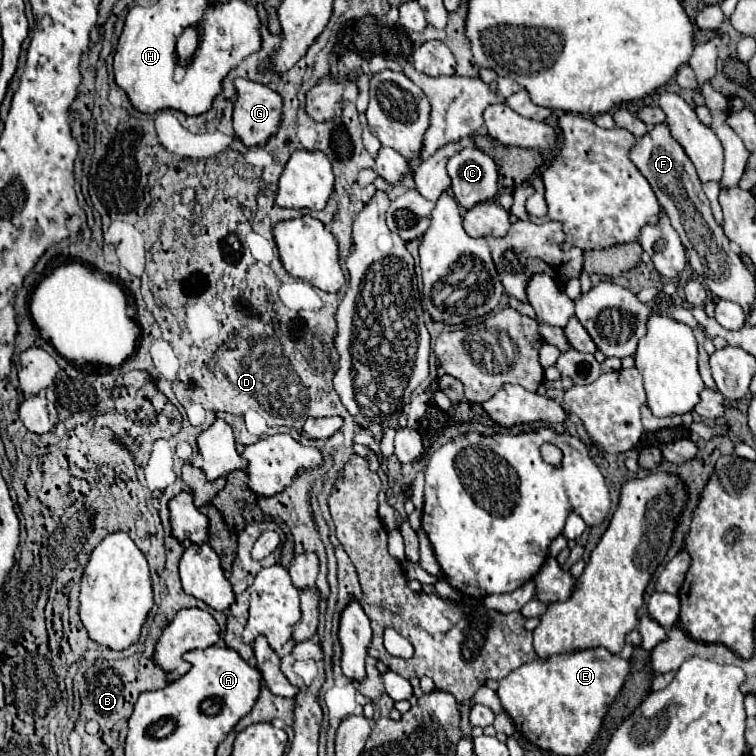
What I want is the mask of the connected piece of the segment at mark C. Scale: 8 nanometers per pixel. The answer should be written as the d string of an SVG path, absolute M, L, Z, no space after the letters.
M472 143L448 161L448 175L456 201L466 209L498 195L498 167L494 177L494 161Z

